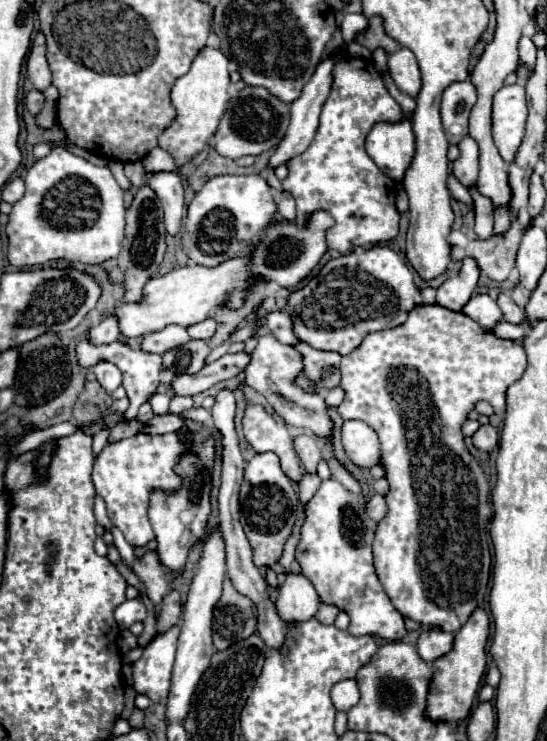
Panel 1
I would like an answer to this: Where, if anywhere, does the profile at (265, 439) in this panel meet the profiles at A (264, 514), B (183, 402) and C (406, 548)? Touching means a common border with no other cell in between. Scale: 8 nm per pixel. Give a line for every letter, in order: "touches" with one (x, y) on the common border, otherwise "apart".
A: touches (280, 464)
B: apart
C: apart

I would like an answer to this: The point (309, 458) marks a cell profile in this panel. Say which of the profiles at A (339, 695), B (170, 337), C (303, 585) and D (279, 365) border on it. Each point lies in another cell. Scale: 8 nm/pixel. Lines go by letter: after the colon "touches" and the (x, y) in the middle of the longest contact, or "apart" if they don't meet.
A: apart
B: apart
C: apart
D: touches (308, 432)

